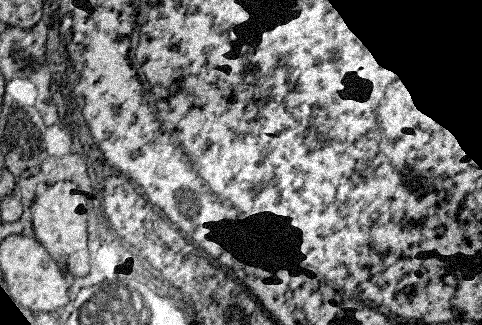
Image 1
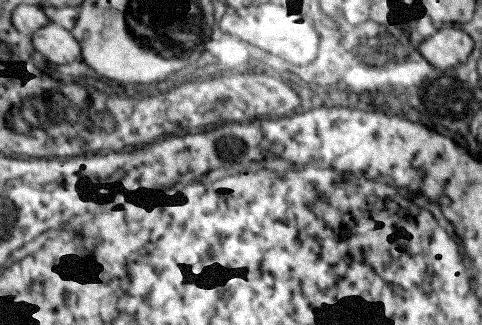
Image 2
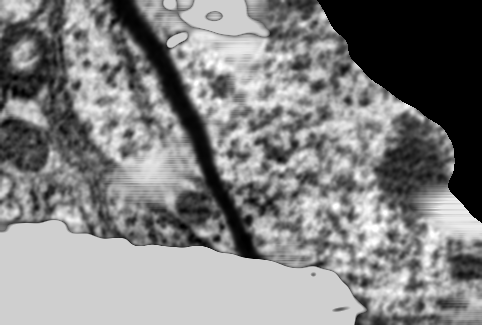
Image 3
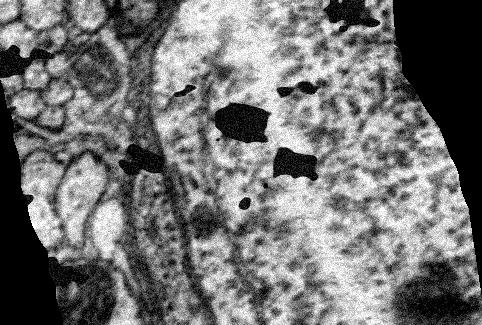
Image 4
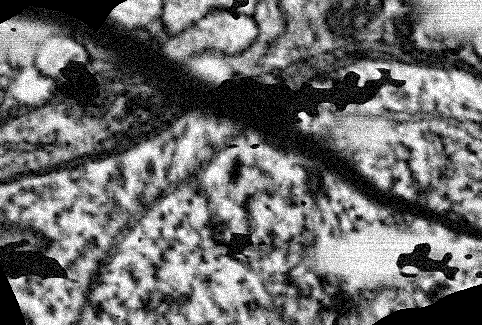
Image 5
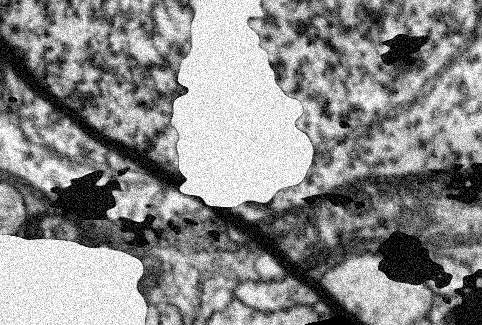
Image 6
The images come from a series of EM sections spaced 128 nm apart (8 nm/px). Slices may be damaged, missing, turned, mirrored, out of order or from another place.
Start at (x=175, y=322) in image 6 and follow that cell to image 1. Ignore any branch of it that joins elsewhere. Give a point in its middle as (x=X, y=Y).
(x=11, y=207)

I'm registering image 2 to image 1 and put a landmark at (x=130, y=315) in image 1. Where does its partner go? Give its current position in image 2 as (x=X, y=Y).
(x=172, y=38)

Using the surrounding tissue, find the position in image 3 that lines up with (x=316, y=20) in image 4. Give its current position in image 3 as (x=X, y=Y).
(x=150, y=3)

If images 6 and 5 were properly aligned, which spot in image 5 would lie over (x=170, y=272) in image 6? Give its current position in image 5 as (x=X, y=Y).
(x=315, y=29)

